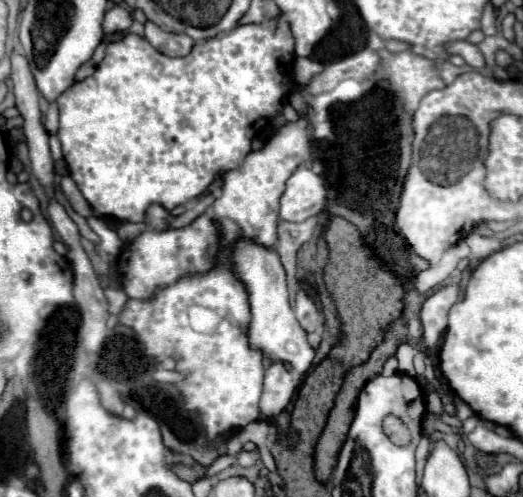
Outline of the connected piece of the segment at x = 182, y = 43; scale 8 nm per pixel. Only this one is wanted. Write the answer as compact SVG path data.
M147 22L145 24L145 38L147 42L161 54L177 58L177 56L185 56L189 54L189 50L193 50L195 40L189 38L187 34L171 34L161 30L157 24Z

